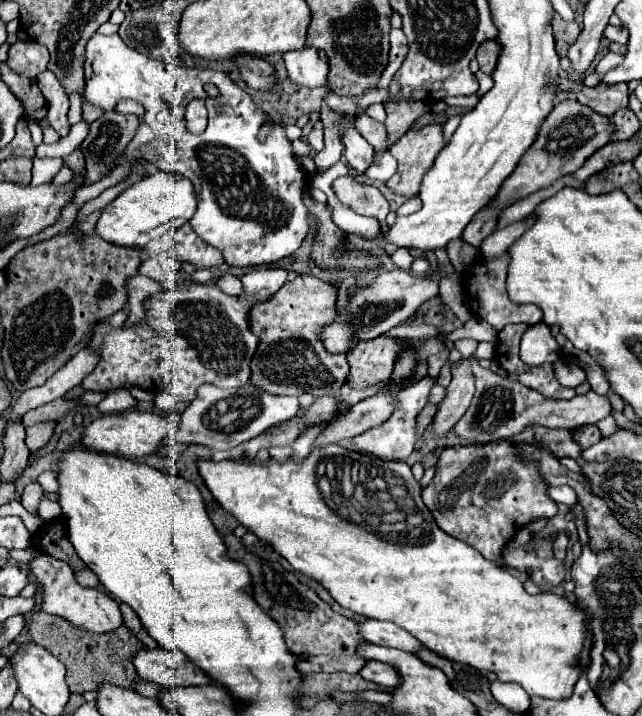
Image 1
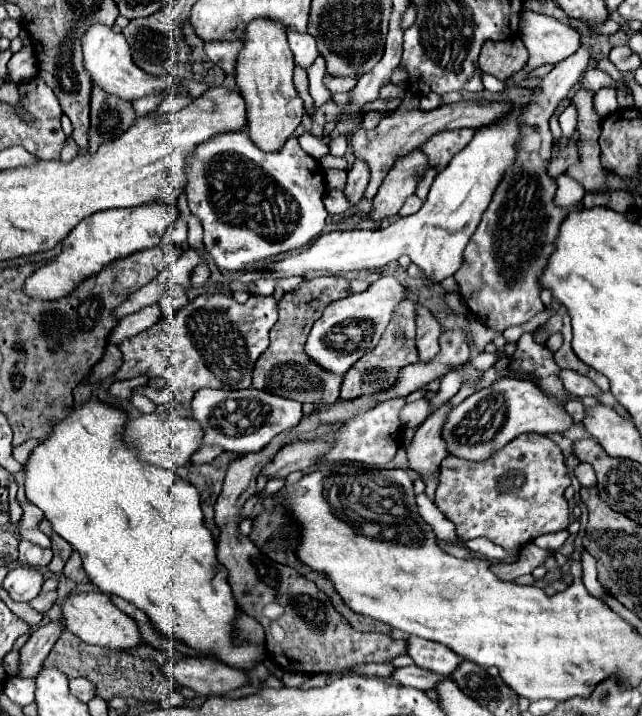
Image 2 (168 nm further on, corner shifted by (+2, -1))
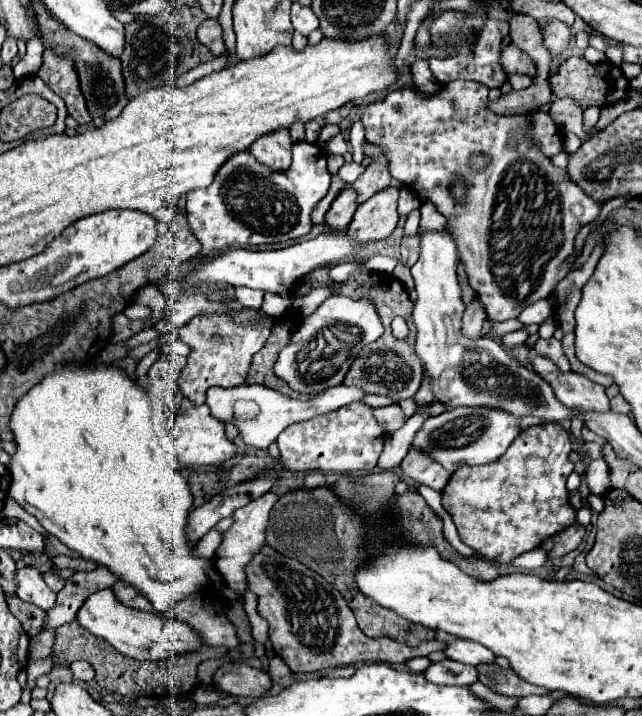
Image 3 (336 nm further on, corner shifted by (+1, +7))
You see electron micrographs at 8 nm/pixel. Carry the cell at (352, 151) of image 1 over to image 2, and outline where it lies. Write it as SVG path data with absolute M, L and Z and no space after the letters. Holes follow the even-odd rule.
M360 159L354 161L354 165L350 167L350 173L348 173L348 181L346 181L346 197L352 201L352 205L356 205L362 195L364 195L364 189L368 185L368 165L364 165Z

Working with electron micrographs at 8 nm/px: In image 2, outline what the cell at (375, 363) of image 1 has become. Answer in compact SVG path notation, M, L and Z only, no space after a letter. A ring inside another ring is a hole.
M404 301L398 305L398 309L394 311L394 317L388 325L388 329L384 331L380 343L364 357L360 357L360 361L356 361L356 365L352 365L352 369L348 369L348 373L344 375L342 381L342 389L340 389L340 397L342 399L354 399L366 393L376 393L382 391L386 387L390 387L396 377L398 371L410 363L418 361L418 349L416 349L416 303L414 301Z

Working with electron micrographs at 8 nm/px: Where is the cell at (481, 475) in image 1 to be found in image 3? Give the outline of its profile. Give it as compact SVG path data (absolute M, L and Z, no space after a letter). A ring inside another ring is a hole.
M541 423L521 431L509 449L495 461L477 467L461 467L453 473L447 487L443 489L443 507L451 515L457 533L465 545L475 549L477 555L497 561L511 563L521 553L537 549L545 539L561 533L575 521L575 509L569 503L569 491L565 487L567 477L573 471L569 461L571 435L559 423Z

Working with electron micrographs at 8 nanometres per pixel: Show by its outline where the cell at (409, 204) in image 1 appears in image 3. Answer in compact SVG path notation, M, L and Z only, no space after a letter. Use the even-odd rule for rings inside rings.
M403 187L399 191L399 215L407 215L417 207L421 207L421 199L417 197L417 193L413 193L413 189L409 187Z

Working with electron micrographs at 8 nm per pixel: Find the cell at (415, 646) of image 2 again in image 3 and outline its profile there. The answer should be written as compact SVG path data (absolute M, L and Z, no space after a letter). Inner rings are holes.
M455 639L445 649L447 657L453 661L461 661L467 665L481 665L481 663L493 663L495 653L481 643L473 643L467 639Z

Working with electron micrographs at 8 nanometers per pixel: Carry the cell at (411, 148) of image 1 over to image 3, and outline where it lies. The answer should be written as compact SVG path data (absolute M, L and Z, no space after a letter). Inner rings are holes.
M387 187L385 191L373 195L369 201L361 203L347 227L349 237L363 243L387 239L399 221L397 197L399 189Z

